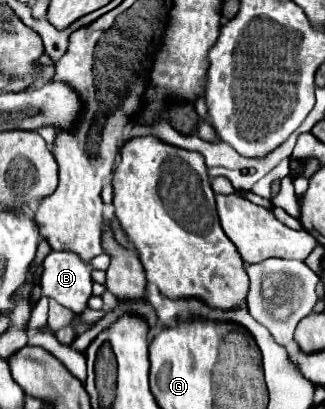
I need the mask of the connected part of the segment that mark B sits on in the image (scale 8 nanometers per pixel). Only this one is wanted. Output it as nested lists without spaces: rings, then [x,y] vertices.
[[[51,251],[43,261],[41,289],[45,297],[53,297],[59,305],[83,315],[91,297],[91,269],[83,265],[75,253]]]

